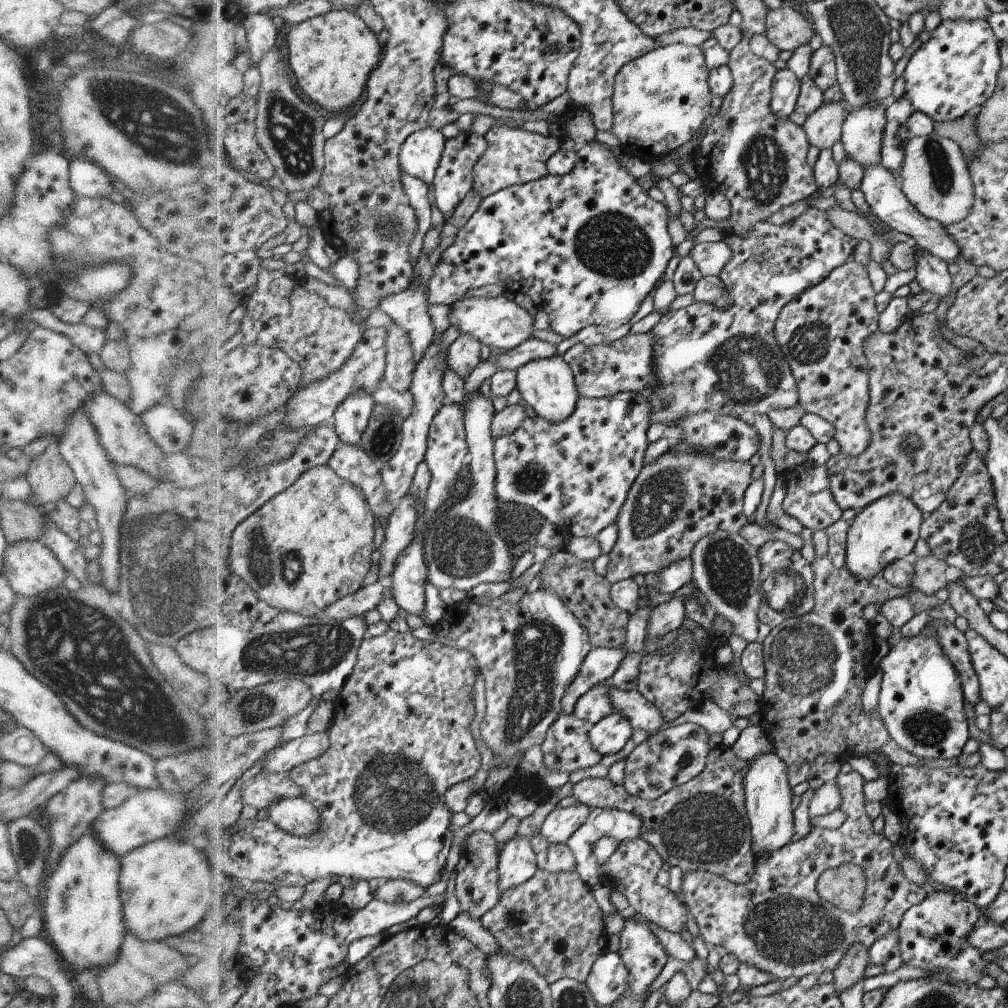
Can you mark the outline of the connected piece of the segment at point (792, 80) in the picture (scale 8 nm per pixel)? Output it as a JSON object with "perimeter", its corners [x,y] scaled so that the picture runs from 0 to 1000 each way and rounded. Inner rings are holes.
{"perimeter":[[[781,66],[771,71],[765,107],[772,116],[782,118],[789,111],[794,89],[795,80]]]}

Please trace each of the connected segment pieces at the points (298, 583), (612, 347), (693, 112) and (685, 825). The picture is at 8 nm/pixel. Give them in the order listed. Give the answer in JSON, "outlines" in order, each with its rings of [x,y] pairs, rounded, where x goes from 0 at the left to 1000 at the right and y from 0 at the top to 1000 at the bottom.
{"outlines":[[[[320,461],[303,469],[287,486],[268,496],[258,507],[248,512],[235,526],[232,531],[231,544],[229,545],[229,556],[232,565],[237,571],[246,577],[249,584],[253,584],[257,593],[266,600],[281,606],[291,606],[304,612],[314,612],[321,608],[327,601],[336,597],[339,593],[356,587],[367,577],[367,567],[370,563],[372,548],[372,535],[374,511],[370,508],[364,490],[359,484],[351,481],[347,476],[336,472],[329,462]]],[[[625,329],[622,333],[607,340],[598,340],[592,343],[571,341],[558,355],[566,363],[570,371],[572,386],[576,395],[589,396],[610,393],[620,388],[641,388],[643,385],[649,388],[654,383],[650,361],[648,360],[648,348],[651,339],[650,333],[645,329],[641,331],[627,331]]],[[[663,44],[643,52],[639,57],[626,61],[610,76],[609,117],[607,133],[615,140],[621,153],[637,160],[647,161],[658,154],[670,151],[681,143],[698,123],[706,103],[705,87],[702,87],[702,67],[696,48],[681,44]]],[[[711,740],[703,744],[699,762],[688,774],[667,782],[651,793],[638,793],[625,789],[617,779],[611,779],[601,772],[579,772],[569,779],[566,790],[573,797],[585,802],[617,803],[636,813],[635,830],[640,832],[665,860],[675,861],[678,866],[703,864],[720,870],[727,877],[741,877],[749,869],[749,847],[747,846],[747,826],[742,804],[738,797],[737,771],[743,764],[743,756],[730,751],[724,741]]]]}

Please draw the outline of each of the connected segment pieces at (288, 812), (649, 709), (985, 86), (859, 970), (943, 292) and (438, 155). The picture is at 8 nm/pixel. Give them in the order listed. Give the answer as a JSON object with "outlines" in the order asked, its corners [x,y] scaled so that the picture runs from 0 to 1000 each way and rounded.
{"outlines":[[[[301,791],[281,793],[264,805],[276,820],[298,830],[315,826],[320,813],[313,800]]],[[[603,679],[603,683],[608,703],[617,707],[626,716],[629,724],[638,724],[644,730],[655,725],[655,721],[660,717],[655,704],[636,690],[635,687],[631,684],[617,686],[607,679]]],[[[955,19],[935,21],[924,32],[920,42],[905,53],[905,57],[897,69],[896,77],[899,90],[897,96],[904,101],[907,111],[919,113],[928,122],[946,120],[955,117],[964,107],[972,106],[985,95],[990,86],[992,54],[990,54],[990,40],[982,28],[979,20],[960,21]]],[[[847,937],[832,959],[827,962],[825,976],[830,983],[830,987],[841,983],[858,970],[858,963],[862,956],[861,944],[862,942],[855,937]]],[[[910,246],[910,262],[908,263],[911,282],[917,289],[932,295],[932,300],[940,296],[944,290],[945,277],[940,270],[940,262],[929,254],[924,254],[916,247]]],[[[428,126],[418,128],[400,144],[396,156],[398,167],[430,185],[442,147],[443,138],[438,129]]]]}

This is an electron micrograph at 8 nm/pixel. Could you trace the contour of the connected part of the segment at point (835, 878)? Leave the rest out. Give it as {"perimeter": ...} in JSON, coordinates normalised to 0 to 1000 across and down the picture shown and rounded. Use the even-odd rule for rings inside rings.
{"perimeter":[[[844,856],[822,862],[812,873],[813,889],[835,904],[852,905],[860,879],[857,869],[857,863]]]}

